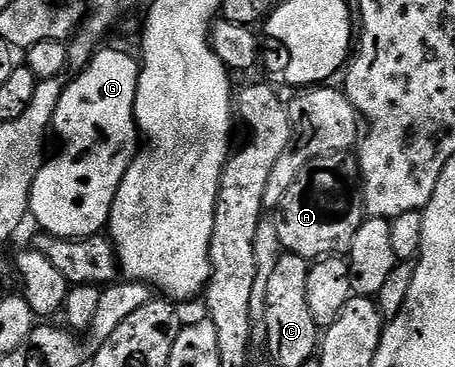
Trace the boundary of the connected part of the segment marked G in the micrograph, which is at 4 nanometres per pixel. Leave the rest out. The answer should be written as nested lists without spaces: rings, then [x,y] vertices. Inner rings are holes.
[[[109,47],[98,50],[88,65],[66,82],[52,125],[61,138],[61,152],[42,166],[29,194],[29,215],[44,234],[87,239],[106,230],[119,185],[139,150],[133,110],[140,76],[134,56]]]

